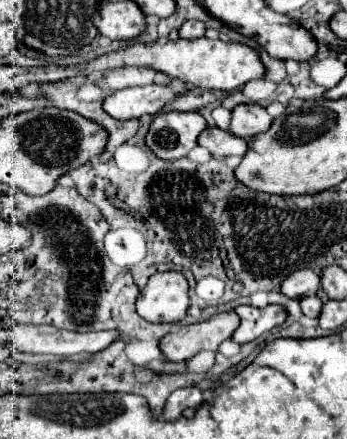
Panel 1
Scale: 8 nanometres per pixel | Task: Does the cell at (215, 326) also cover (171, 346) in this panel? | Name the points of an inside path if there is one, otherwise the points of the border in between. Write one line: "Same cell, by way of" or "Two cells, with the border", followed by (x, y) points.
Same cell, by way of (171, 344)

